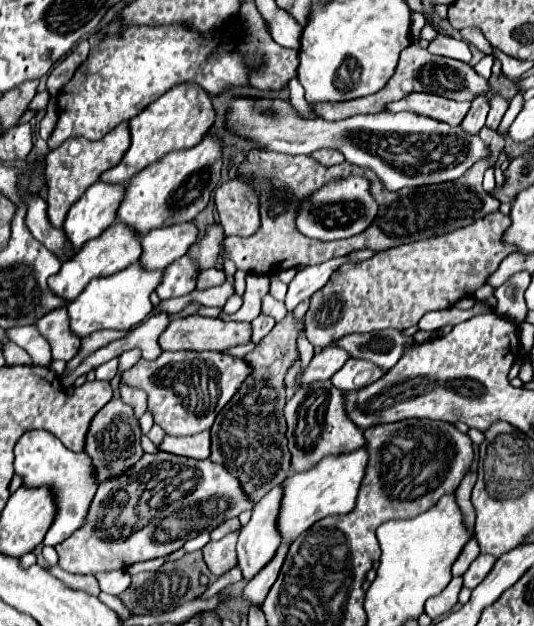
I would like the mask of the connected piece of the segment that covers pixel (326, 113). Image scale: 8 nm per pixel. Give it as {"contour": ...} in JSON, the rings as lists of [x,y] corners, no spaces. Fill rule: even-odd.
{"contour":[[[411,44],[401,52],[399,66],[395,76],[389,80],[389,84],[379,90],[377,94],[365,96],[365,98],[355,98],[349,102],[339,102],[339,104],[323,104],[323,106],[313,106],[315,112],[325,118],[325,120],[345,120],[357,114],[375,114],[383,112],[389,102],[401,100],[413,92],[431,92],[437,96],[445,96],[451,100],[473,100],[477,94],[489,94],[489,82],[481,78],[469,64],[453,60],[453,58],[443,58],[443,56],[433,56],[427,50]]]}

